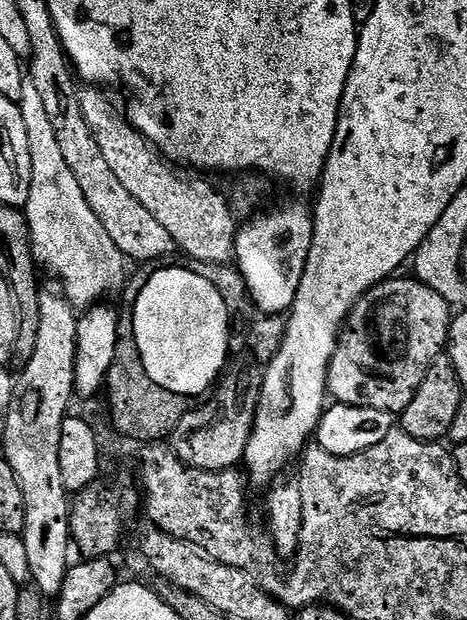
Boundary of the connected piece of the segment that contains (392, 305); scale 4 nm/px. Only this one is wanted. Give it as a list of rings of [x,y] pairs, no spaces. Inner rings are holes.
[[[390,277],[382,283],[376,283],[350,309],[349,318],[337,337],[335,353],[331,357],[327,373],[327,391],[336,402],[352,407],[383,409],[390,411],[395,417],[400,416],[407,409],[407,405],[411,405],[411,397],[415,397],[419,385],[423,385],[423,377],[427,377],[429,366],[446,350],[451,304],[420,279],[401,278]]]

